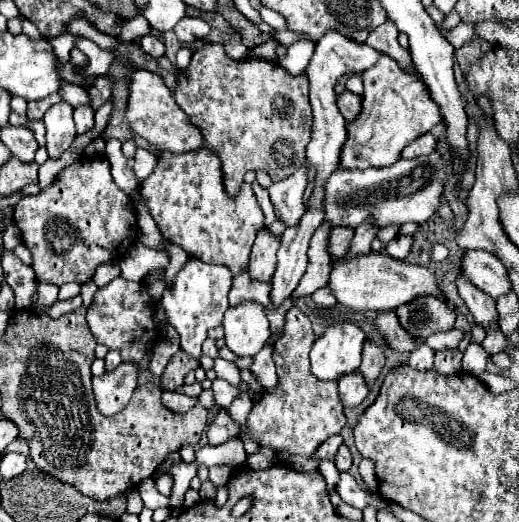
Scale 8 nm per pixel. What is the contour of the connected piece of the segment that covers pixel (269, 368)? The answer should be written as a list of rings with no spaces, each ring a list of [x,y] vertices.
[[[272,334],[268,338],[268,342],[264,344],[264,350],[254,356],[253,364],[249,368],[250,372],[258,378],[258,382],[262,384],[264,390],[272,390],[276,386],[276,382],[278,382],[276,368],[274,368],[274,360],[272,360],[272,352],[274,352],[274,342],[280,336],[282,334]]]

